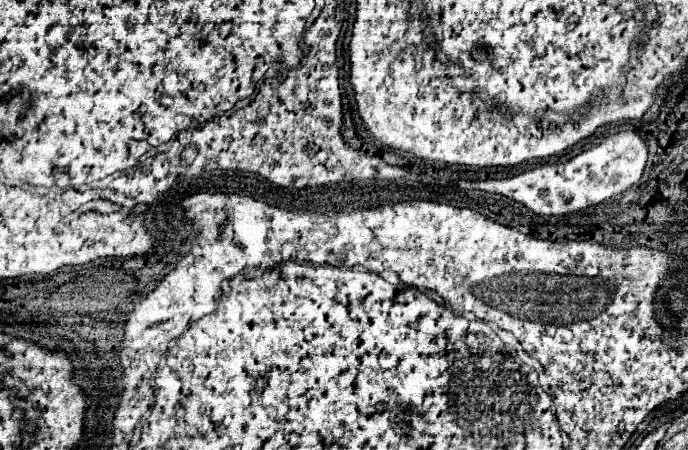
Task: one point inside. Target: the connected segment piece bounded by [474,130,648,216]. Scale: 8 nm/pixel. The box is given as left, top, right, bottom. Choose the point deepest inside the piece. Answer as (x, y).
(616, 163)

